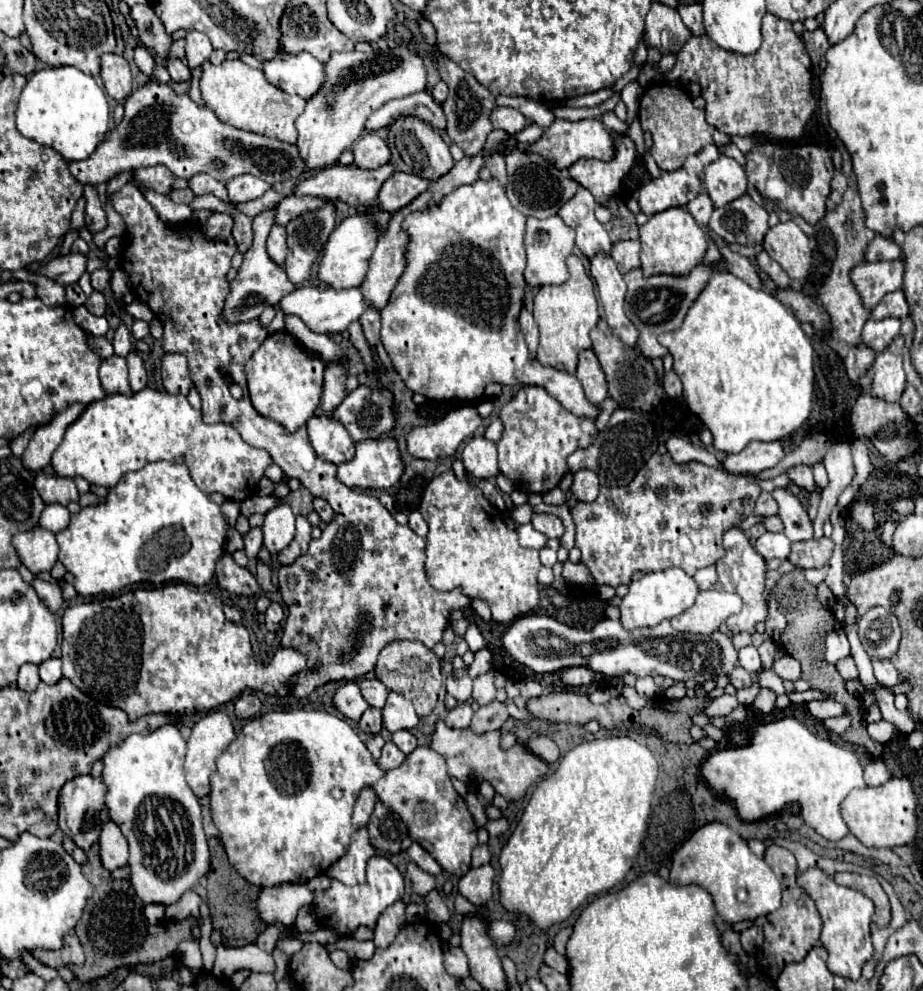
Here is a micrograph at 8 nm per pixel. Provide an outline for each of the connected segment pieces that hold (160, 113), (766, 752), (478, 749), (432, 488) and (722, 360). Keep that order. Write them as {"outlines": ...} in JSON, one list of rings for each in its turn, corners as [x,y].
{"outlines":[[[[148,83],[136,89],[134,93],[130,93],[124,101],[122,121],[116,123],[112,131],[108,131],[108,137],[96,147],[96,151],[84,161],[68,161],[68,169],[72,177],[82,185],[108,183],[112,177],[124,171],[134,171],[138,167],[150,167],[150,165],[166,165],[176,177],[184,177],[184,179],[190,179],[196,173],[208,173],[210,177],[224,183],[244,173],[250,173],[268,181],[270,185],[296,179],[304,175],[308,169],[296,145],[226,125],[208,107],[198,107],[188,95],[176,95],[166,83]]],[[[794,717],[758,723],[754,727],[736,727],[726,737],[728,741],[722,747],[710,751],[710,755],[704,759],[704,763],[700,765],[700,775],[712,791],[720,793],[720,797],[730,799],[734,803],[742,821],[752,823],[784,809],[784,805],[788,803],[798,803],[804,823],[824,839],[840,841],[844,835],[848,835],[848,827],[840,817],[838,805],[852,789],[864,787],[862,765],[850,747],[812,735]]],[[[440,721],[436,725],[430,747],[446,759],[450,777],[462,779],[464,783],[468,783],[472,779],[472,785],[490,781],[494,785],[496,793],[504,795],[508,801],[524,797],[528,787],[548,773],[548,763],[544,763],[540,757],[532,755],[524,745],[516,743],[510,749],[500,749],[500,731],[474,735],[470,729],[448,729],[444,725],[444,721]]],[[[450,469],[446,473],[434,477],[428,483],[428,487],[422,495],[420,513],[428,521],[428,527],[430,527],[430,533],[426,537],[426,541],[428,541],[426,573],[428,573],[428,579],[432,581],[432,587],[444,589],[444,591],[462,587],[470,599],[482,599],[488,603],[488,607],[492,611],[492,619],[496,623],[512,623],[516,617],[526,615],[528,611],[538,607],[540,593],[538,593],[536,575],[538,575],[538,569],[542,567],[540,559],[538,559],[538,551],[522,547],[518,543],[518,533],[510,531],[506,527],[500,513],[498,513],[498,523],[496,523],[496,509],[486,501],[482,491],[458,481],[454,471]]],[[[714,273],[682,327],[660,335],[660,343],[674,357],[674,371],[684,387],[684,401],[710,429],[714,449],[740,453],[750,441],[778,441],[794,433],[810,415],[814,395],[814,349],[800,321],[770,293],[756,291],[732,273]]]]}

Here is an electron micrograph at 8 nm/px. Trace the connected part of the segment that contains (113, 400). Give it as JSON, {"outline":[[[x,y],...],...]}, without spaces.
{"outline":[[[146,387],[140,393],[134,393],[132,397],[108,395],[106,399],[92,401],[90,405],[86,405],[82,415],[72,425],[68,425],[64,433],[64,441],[52,455],[52,467],[60,477],[72,477],[72,469],[74,469],[76,475],[84,477],[92,485],[114,487],[126,473],[142,469],[146,463],[172,461],[172,459],[182,461],[188,467],[194,483],[204,493],[220,493],[226,499],[232,499],[238,503],[256,493],[258,481],[262,479],[266,467],[272,463],[272,457],[268,455],[268,451],[256,449],[244,443],[230,425],[204,423],[202,413],[196,411],[186,397],[160,393]]]}

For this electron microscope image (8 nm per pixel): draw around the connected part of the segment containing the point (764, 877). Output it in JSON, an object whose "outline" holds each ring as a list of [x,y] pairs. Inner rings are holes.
{"outline":[[[704,825],[700,827],[672,857],[670,869],[672,885],[698,885],[708,891],[714,899],[718,919],[724,923],[738,923],[768,915],[780,907],[780,881],[766,865],[764,859],[756,857],[746,841],[728,829],[726,825]],[[740,889],[748,891],[748,899],[736,899]]]}

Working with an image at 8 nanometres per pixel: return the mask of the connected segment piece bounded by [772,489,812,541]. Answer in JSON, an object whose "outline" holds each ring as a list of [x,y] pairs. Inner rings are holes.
{"outline":[[[774,489],[772,497],[780,505],[780,519],[784,523],[784,535],[790,541],[800,541],[800,535],[812,535],[812,521],[808,511],[788,489]]]}

